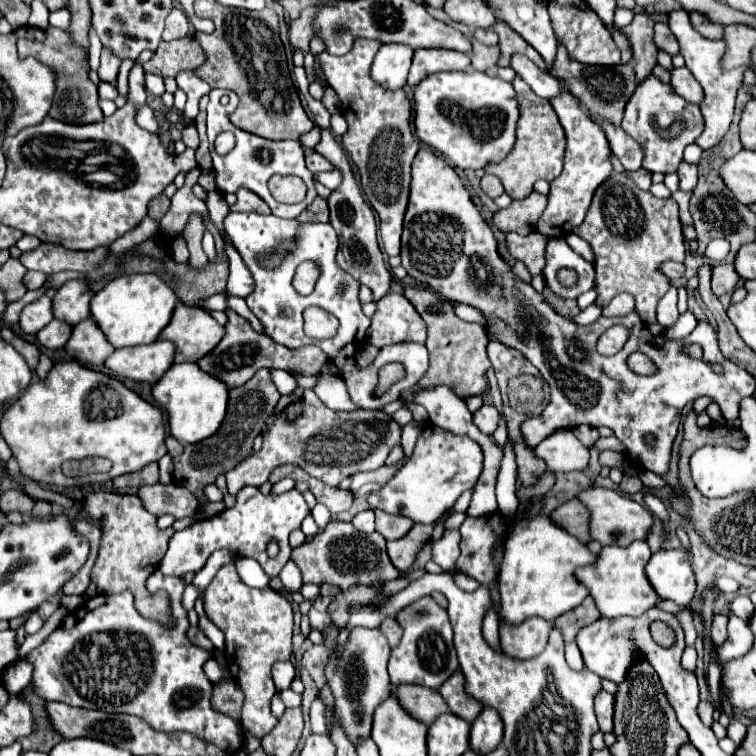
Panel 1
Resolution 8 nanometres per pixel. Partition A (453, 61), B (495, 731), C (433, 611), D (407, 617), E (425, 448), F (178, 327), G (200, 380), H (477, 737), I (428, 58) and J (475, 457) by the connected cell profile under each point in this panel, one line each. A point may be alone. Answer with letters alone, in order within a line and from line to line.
A I
B H
C D
E J
F
G

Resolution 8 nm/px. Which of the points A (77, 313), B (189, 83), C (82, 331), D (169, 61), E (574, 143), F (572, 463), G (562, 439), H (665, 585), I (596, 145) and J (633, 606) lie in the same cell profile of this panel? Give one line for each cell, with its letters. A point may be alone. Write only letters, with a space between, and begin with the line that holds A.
A
B
C
D
E I
F G
H
J

